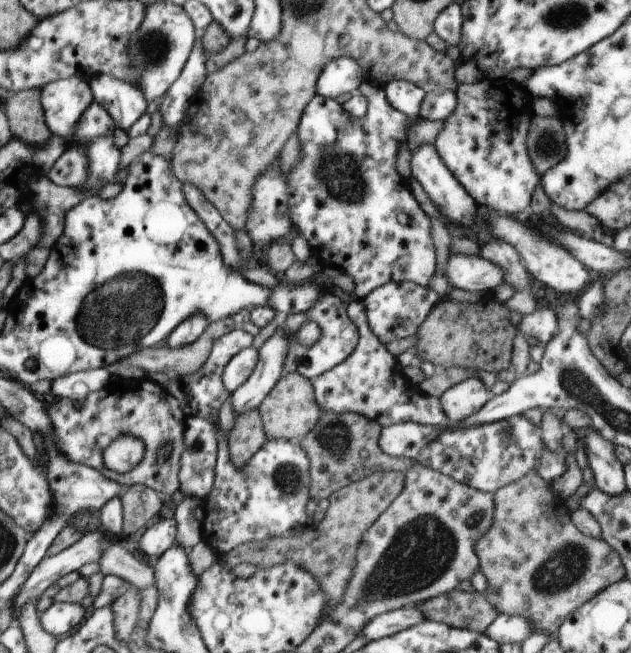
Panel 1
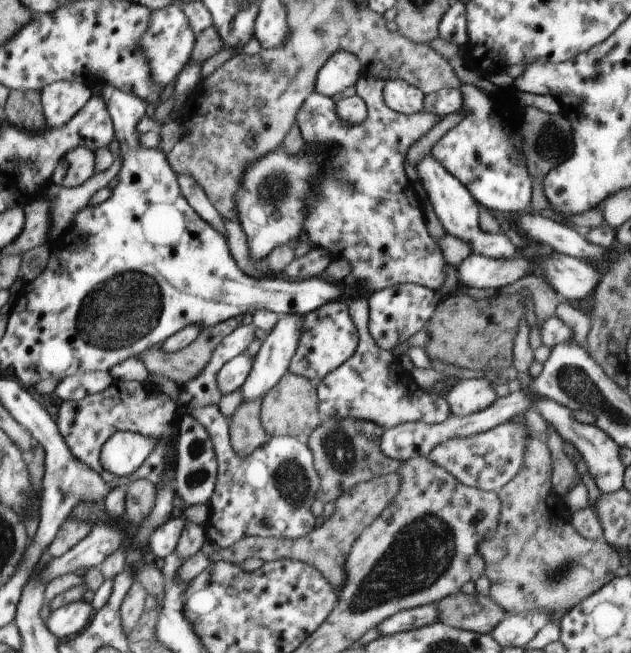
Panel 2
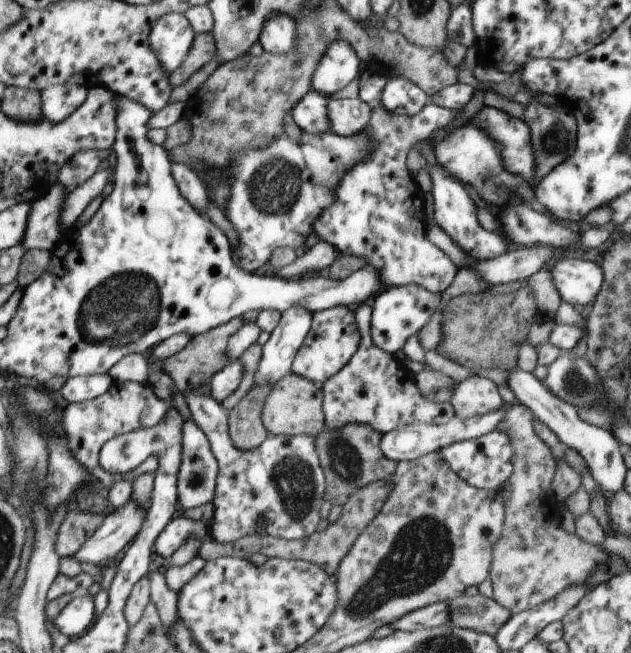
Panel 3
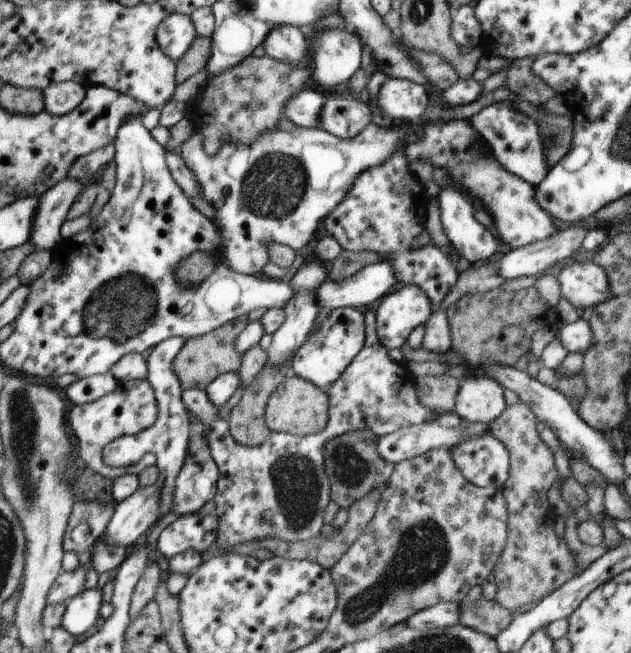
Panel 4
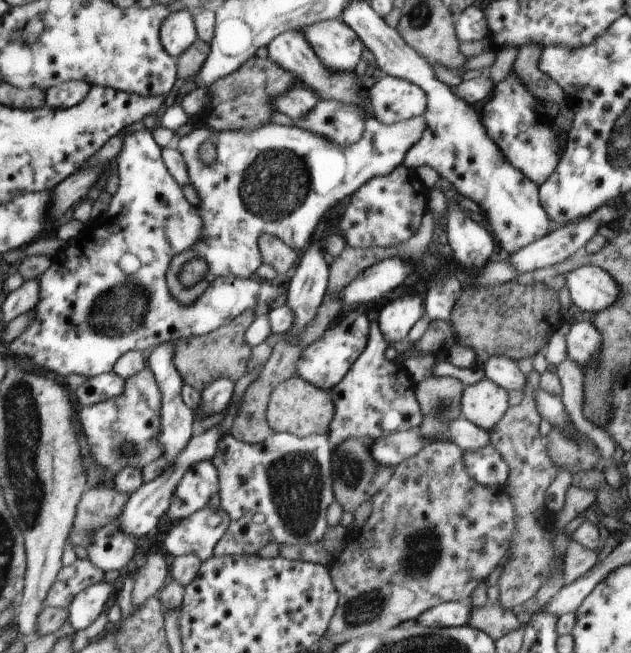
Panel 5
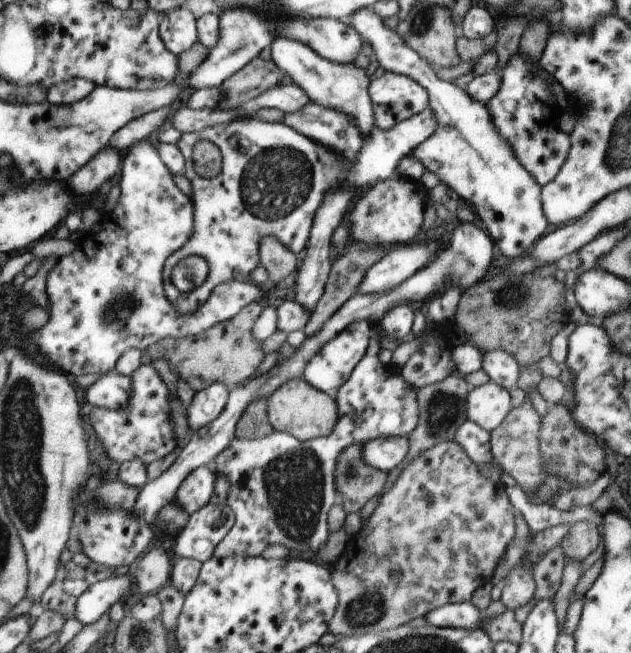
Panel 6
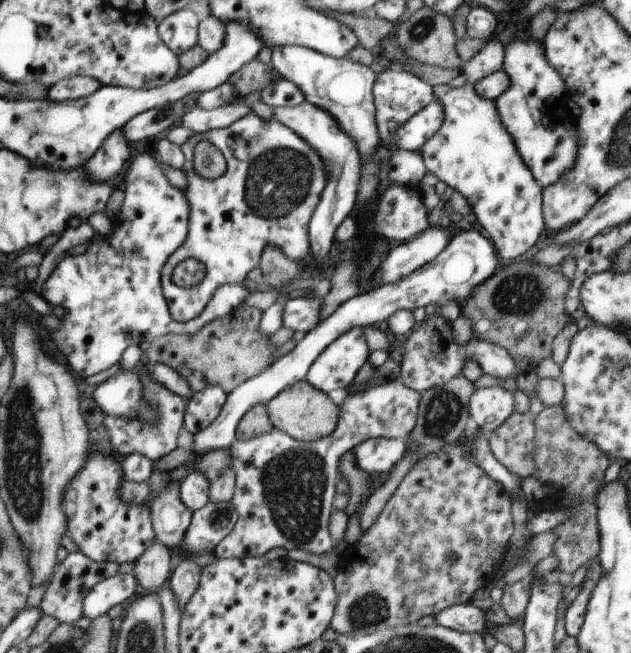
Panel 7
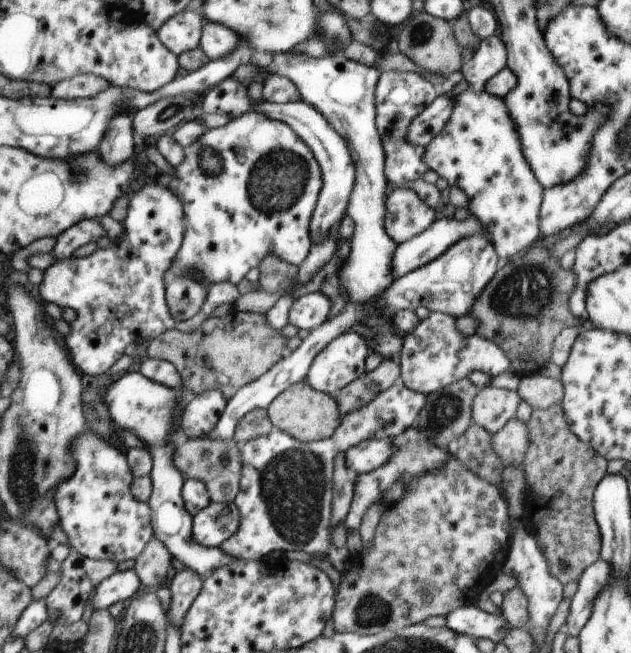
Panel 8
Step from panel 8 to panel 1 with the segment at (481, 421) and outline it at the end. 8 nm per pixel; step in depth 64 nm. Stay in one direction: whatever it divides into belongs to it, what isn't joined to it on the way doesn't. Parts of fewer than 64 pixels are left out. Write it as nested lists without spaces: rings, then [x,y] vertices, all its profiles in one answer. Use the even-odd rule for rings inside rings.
[[[471,377],[450,387],[439,398],[450,423],[464,420],[480,410],[492,398],[492,392],[478,377]]]

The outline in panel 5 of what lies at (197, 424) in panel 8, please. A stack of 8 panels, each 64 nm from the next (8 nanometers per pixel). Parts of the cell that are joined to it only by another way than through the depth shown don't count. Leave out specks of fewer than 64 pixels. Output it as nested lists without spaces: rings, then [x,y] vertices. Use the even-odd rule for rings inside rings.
[[[216,379],[201,391],[201,404],[197,406],[194,416],[203,419],[213,414],[220,414],[231,402],[234,385],[230,379]]]

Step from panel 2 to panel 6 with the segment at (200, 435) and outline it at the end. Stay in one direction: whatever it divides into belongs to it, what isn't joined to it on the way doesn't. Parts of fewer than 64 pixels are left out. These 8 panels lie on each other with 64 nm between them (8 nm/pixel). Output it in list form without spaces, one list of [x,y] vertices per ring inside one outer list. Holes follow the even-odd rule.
[[[201,466],[179,484],[174,500],[189,515],[210,503],[214,490],[216,474],[212,466]]]

